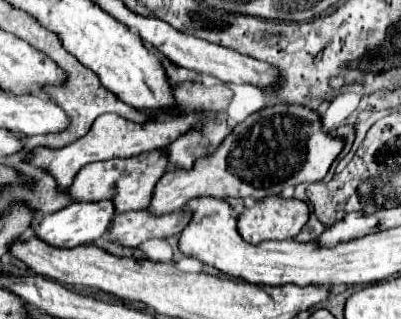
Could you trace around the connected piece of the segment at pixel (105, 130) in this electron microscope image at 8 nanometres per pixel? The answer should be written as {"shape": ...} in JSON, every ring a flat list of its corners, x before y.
{"shape":[[182,113,176,117,166,117,166,119,156,119,156,121,146,121,146,123,134,123,128,121,120,115,102,115,96,119,96,123,92,125,92,129,88,131,88,135,84,135,82,139,78,139,72,145,66,145,62,149,46,149,46,147,38,147,34,151,32,163,46,169,48,173,54,175,54,179,58,181,60,189,68,189,76,177,76,173,94,161,108,161,108,159,116,159,116,157,134,157,146,151,154,151,154,149,164,149,166,145,170,145,172,141,176,141,180,135,186,135,190,129,202,129,202,117,200,113]]}

